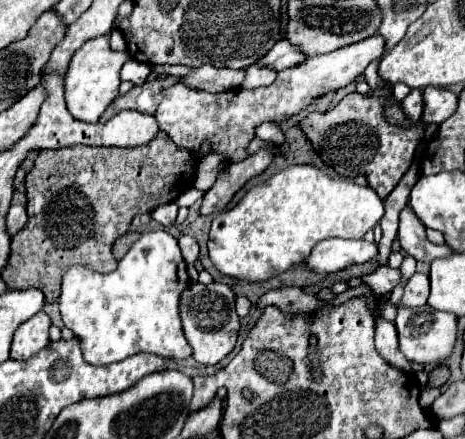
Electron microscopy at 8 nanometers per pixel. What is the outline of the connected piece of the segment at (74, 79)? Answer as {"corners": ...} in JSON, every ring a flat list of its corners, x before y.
{"corners":[[103,34,99,38,87,40,71,58,67,78,65,78,65,100,69,112,79,118,81,122,97,122,99,116,105,112,105,108,119,96,119,72,121,66,129,60,125,52,113,52,109,48,109,34]]}

